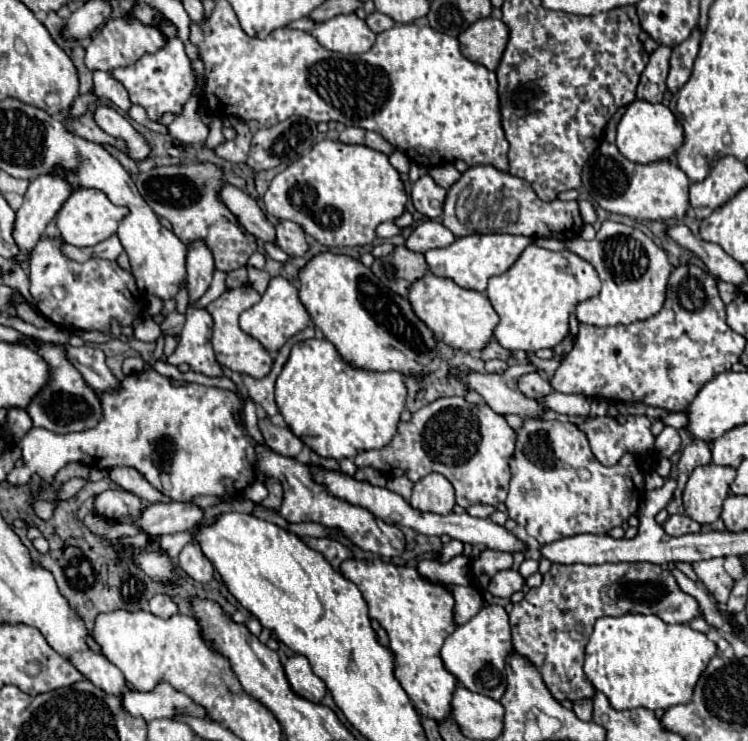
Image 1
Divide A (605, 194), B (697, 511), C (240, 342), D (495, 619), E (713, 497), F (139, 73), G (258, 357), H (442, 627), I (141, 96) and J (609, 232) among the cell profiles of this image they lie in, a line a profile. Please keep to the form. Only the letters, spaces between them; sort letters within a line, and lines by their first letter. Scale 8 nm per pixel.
A
B E
C G
D
F I
H
J

